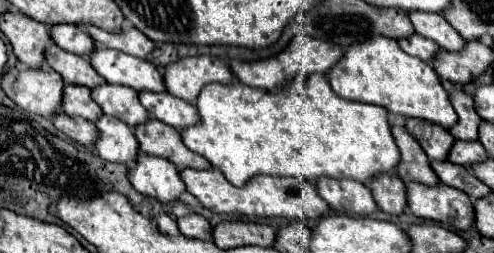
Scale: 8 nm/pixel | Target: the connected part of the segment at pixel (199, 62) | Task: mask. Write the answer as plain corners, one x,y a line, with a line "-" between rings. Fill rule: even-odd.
186,56
166,66
164,70
164,86
170,94
196,102
202,86
210,82
228,84
232,80
232,72
226,60
214,56

